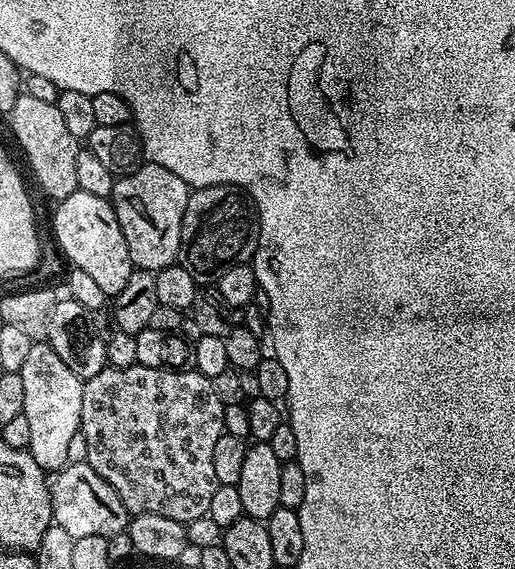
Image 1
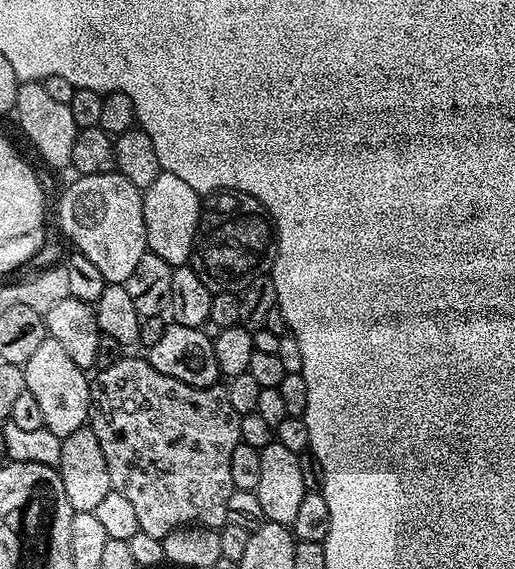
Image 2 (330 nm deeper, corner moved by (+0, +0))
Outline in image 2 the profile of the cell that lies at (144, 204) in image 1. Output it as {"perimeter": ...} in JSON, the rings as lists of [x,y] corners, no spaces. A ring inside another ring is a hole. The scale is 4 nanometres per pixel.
{"perimeter":[[[161,170],[158,178],[143,189],[144,221],[146,222],[146,242],[148,251],[158,254],[162,262],[173,266],[184,266],[191,261],[194,238],[200,221],[202,207],[201,193],[190,190],[182,178]]]}

